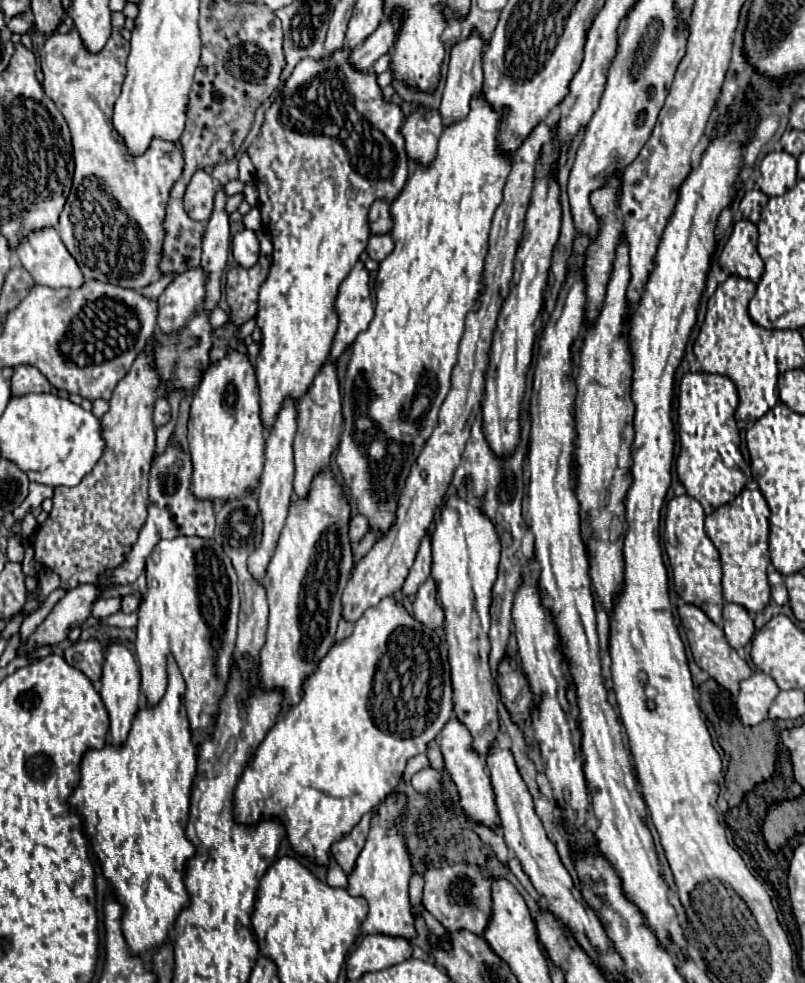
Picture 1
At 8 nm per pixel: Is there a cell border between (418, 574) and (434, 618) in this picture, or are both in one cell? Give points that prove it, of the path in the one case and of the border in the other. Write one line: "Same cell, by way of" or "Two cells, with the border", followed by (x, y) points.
Two cells, with the border (412, 597), (418, 591), (418, 587), (431, 576)

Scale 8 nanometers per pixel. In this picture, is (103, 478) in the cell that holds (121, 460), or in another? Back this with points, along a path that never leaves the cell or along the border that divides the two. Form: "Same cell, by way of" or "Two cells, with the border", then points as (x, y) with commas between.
Same cell, by way of (119, 478)

